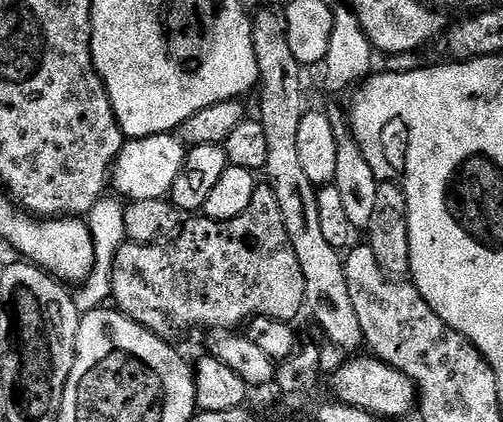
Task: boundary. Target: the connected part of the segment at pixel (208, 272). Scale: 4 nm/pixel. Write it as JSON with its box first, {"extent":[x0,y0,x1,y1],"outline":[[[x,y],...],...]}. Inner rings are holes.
{"extent":[110,184,305,335],"outline":[[[256,184],[249,207],[233,219],[214,221],[212,217],[195,215],[187,220],[166,243],[141,245],[138,241],[127,241],[119,248],[113,259],[110,295],[119,312],[160,335],[168,335],[174,329],[235,331],[253,317],[294,322],[295,316],[304,312],[305,275],[301,275],[301,263],[293,255],[289,235],[285,235],[285,219],[281,219],[281,207],[270,185]]]}

